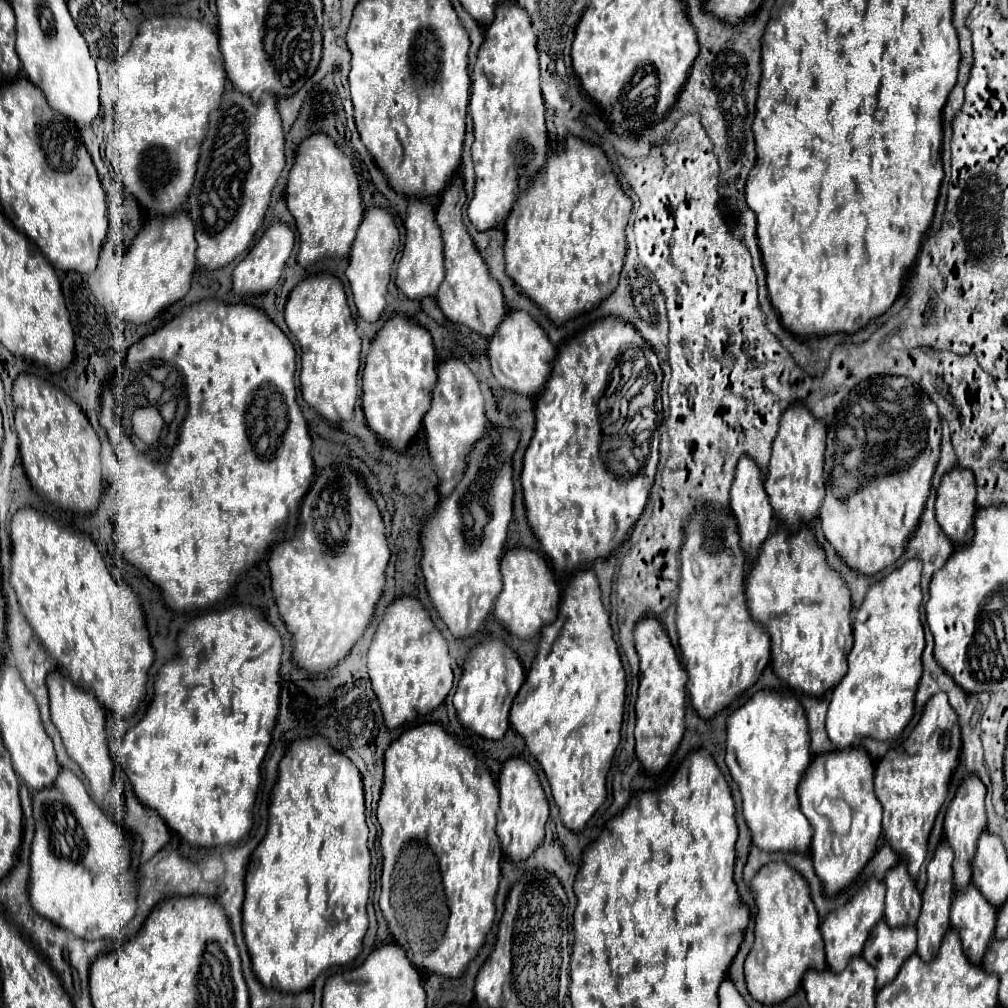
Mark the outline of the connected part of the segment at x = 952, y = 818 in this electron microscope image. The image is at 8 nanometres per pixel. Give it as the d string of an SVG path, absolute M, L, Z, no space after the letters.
M969 774L963 778L955 798L951 800L947 812L945 812L945 824L943 834L949 840L955 860L953 860L953 872L955 872L955 888L965 888L971 882L971 858L975 856L975 844L979 840L979 834L985 830L987 818L985 818L985 784L979 780L979 776Z

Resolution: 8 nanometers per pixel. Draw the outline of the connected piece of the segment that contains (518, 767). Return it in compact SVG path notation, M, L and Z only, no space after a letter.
M521 756L509 758L499 776L499 812L497 812L497 836L505 854L513 860L525 860L533 854L533 850L541 844L545 836L545 822L549 818L549 804L545 800L541 782L533 766Z

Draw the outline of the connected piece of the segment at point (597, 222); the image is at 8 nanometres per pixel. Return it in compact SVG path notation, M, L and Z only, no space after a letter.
M567 136L549 150L543 168L531 180L531 188L519 194L505 222L505 264L515 284L531 296L547 316L557 324L565 324L577 312L589 310L615 290L625 260L625 228L633 202L621 190L621 184L605 156L605 152L581 138Z

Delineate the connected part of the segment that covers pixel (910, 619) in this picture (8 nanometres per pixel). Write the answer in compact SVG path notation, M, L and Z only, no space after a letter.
M911 558L901 568L893 570L887 578L873 584L853 618L855 644L847 658L847 674L833 688L831 704L827 710L827 734L835 748L849 748L857 738L895 740L913 716L913 696L921 678L921 654L925 648L925 634L921 624L921 560Z

